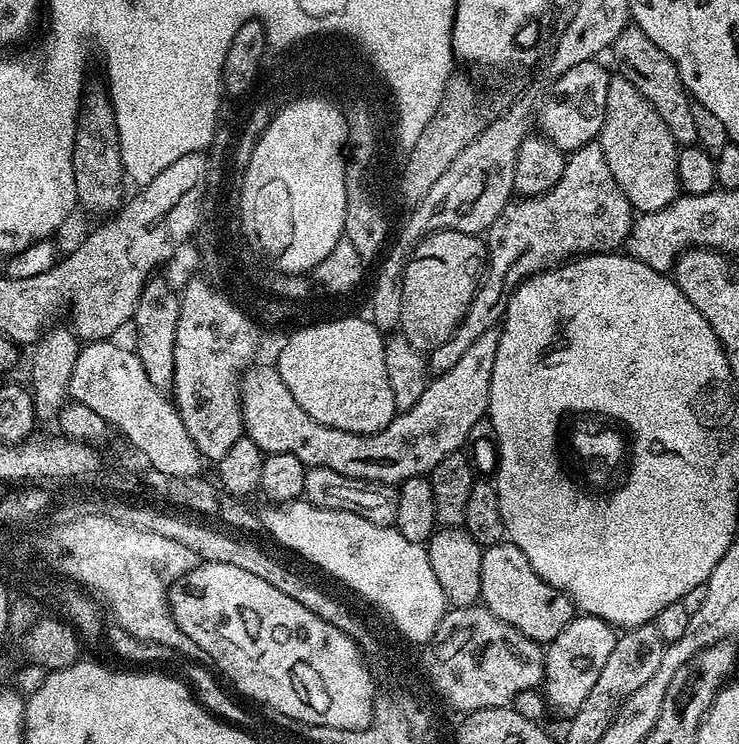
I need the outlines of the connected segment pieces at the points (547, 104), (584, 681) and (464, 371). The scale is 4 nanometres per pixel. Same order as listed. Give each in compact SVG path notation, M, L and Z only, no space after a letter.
M593 59L581 62L561 76L555 77L551 81L553 84L548 97L543 97L538 108L539 131L568 154L593 143L599 137L604 121L609 75L609 69L604 69L600 62Z
M576 614L566 630L548 643L542 695L551 711L553 708L563 718L570 718L586 702L590 690L594 690L594 682L598 682L598 674L602 674L602 666L606 666L606 658L610 658L610 650L614 650L617 635L617 629L602 618Z
M499 327L486 330L486 334L482 334L471 344L470 350L462 354L462 359L451 370L433 375L427 381L418 402L405 412L397 414L382 430L371 432L368 436L363 436L361 432L338 430L334 426L326 426L310 418L310 414L306 414L306 410L302 410L298 402L294 402L294 394L286 390L286 382L282 382L275 367L253 366L240 377L240 409L245 433L265 454L294 454L308 468L338 470L338 474L346 474L346 478L377 480L383 484L398 486L406 478L428 476L434 466L442 462L442 458L452 452L461 451L467 445L470 430L474 430L474 422L485 419L490 398L490 378L494 370L494 358L498 354L499 341Z

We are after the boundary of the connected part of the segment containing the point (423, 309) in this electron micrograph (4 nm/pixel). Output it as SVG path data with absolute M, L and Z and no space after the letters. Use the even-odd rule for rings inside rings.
M447 231L430 233L413 250L404 270L399 335L405 336L419 350L442 346L462 322L487 263L488 250L479 235Z

